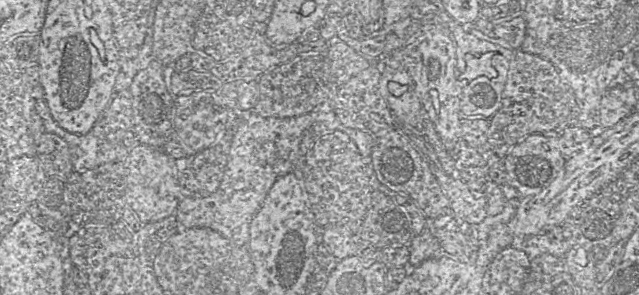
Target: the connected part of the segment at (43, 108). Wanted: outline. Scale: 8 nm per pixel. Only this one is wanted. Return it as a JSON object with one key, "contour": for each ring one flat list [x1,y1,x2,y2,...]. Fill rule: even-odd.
{"contour":[[44,99,36,100,35,110,41,117,45,130,60,136,67,142,74,171,82,172,116,161,114,145,106,138,103,116,88,133,75,134,57,124]]}

